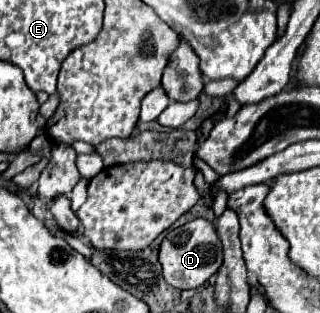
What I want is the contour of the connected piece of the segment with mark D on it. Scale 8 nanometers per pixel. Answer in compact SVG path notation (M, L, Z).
M197 218L179 228L167 232L159 248L159 262L163 266L165 282L169 282L177 290L191 290L199 288L205 280L209 280L221 266L221 240L211 222Z

